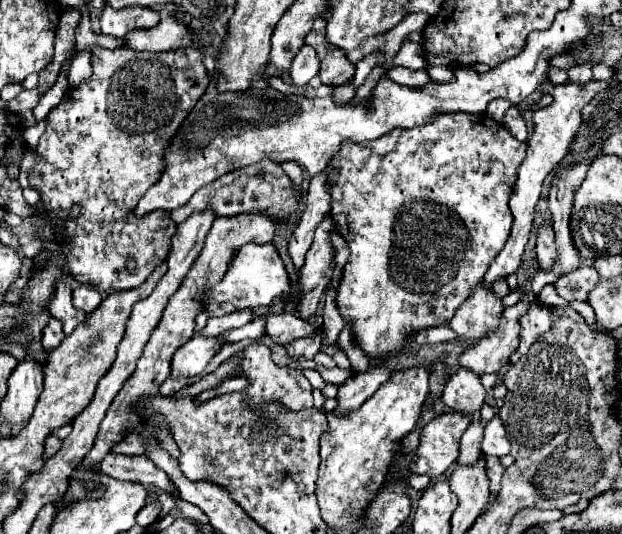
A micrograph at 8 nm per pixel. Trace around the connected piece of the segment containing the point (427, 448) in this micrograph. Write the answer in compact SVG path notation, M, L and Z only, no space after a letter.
M447 412L435 416L419 436L419 446L411 462L413 474L441 476L459 456L459 440L467 430L471 418L461 412Z

